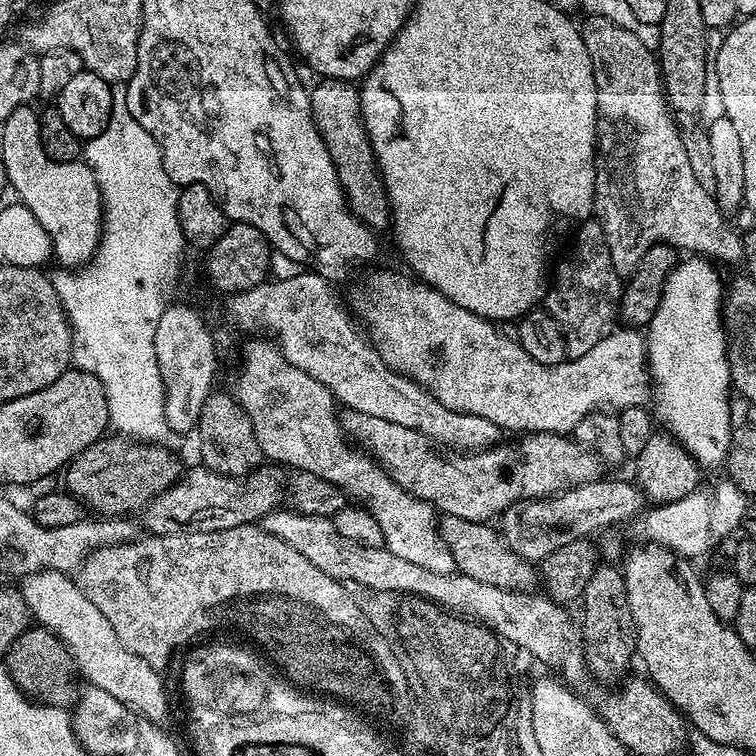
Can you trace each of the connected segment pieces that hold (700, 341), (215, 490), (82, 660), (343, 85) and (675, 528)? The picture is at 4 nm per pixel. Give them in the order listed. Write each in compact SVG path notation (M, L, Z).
M684 258L677 263L676 268L666 278L666 286L662 290L662 302L658 302L658 310L654 310L654 318L648 323L646 329L646 343L648 345L648 374L652 381L652 395L650 397L651 407L654 409L655 419L659 427L668 435L674 437L681 446L696 459L701 469L716 468L725 463L728 458L728 447L732 437L734 421L732 421L732 404L728 401L728 392L732 388L732 375L728 365L728 337L724 330L724 317L722 309L724 307L724 297L726 295L725 281L720 281L720 272L715 268L713 261L708 258Z
M268 462L256 467L243 479L224 476L203 466L183 473L176 485L158 494L142 510L147 531L154 536L177 536L191 532L230 530L234 526L263 521L281 507L286 496L286 472Z
M46 570L23 577L21 584L20 591L27 604L29 615L41 627L48 628L63 641L76 663L79 675L83 679L85 677L91 687L102 689L106 694L113 695L118 701L124 702L128 708L134 709L149 720L156 723L164 722L168 716L168 696L164 693L163 682L160 681L162 679L161 673L156 672L145 659L138 657L121 642L118 634L114 631L114 626L110 625L110 622L103 617L102 610L99 610L94 602L86 598L83 588L77 581L74 581L67 573Z
M321 79L320 84L311 85L312 117L316 123L316 129L320 137L326 142L330 150L330 158L334 162L334 170L338 174L338 182L343 186L349 201L360 200L358 215L369 228L373 230L387 229L392 219L392 205L388 202L388 192L384 189L384 179L380 177L380 167L376 164L376 155L368 141L368 135L364 129L364 119L360 116L360 90L350 80Z
M721 478L709 492L704 491L697 490L686 498L649 507L634 524L637 534L641 536L639 539L660 544L685 558L706 555L718 540L726 539L735 528L743 525L750 500L734 481L727 478Z

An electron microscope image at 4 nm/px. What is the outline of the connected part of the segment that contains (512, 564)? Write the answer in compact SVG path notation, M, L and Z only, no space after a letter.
M441 515L438 520L440 537L444 539L444 545L450 550L450 554L456 563L456 571L466 574L466 578L474 578L478 582L490 582L490 586L502 586L511 592L528 592L535 584L538 584L538 572L529 561L523 560L504 541L503 535L491 523L479 520L467 520L466 518L454 518Z

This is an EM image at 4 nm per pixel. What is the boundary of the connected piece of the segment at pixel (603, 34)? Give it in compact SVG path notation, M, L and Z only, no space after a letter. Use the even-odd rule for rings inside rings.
M589 15L587 19L585 24L579 25L579 30L582 42L586 42L586 50L592 59L594 82L596 83L596 193L592 199L594 216L600 221L602 230L606 234L606 246L610 246L610 258L614 258L614 270L621 278L627 278L638 266L642 254L646 254L646 250L650 250L650 246L669 244L668 236L680 236L680 240L684 240L684 236L688 236L688 224L676 224L676 220L688 220L688 216L700 216L700 232L720 232L720 219L725 217L725 213L721 212L713 193L702 190L702 186L698 186L698 181L694 179L694 173L690 171L690 161L686 159L686 150L682 146L680 131L668 114L670 108L666 103L662 87L657 53L651 48L642 46L642 41L639 40L636 32L631 32L610 22L610 18Z

